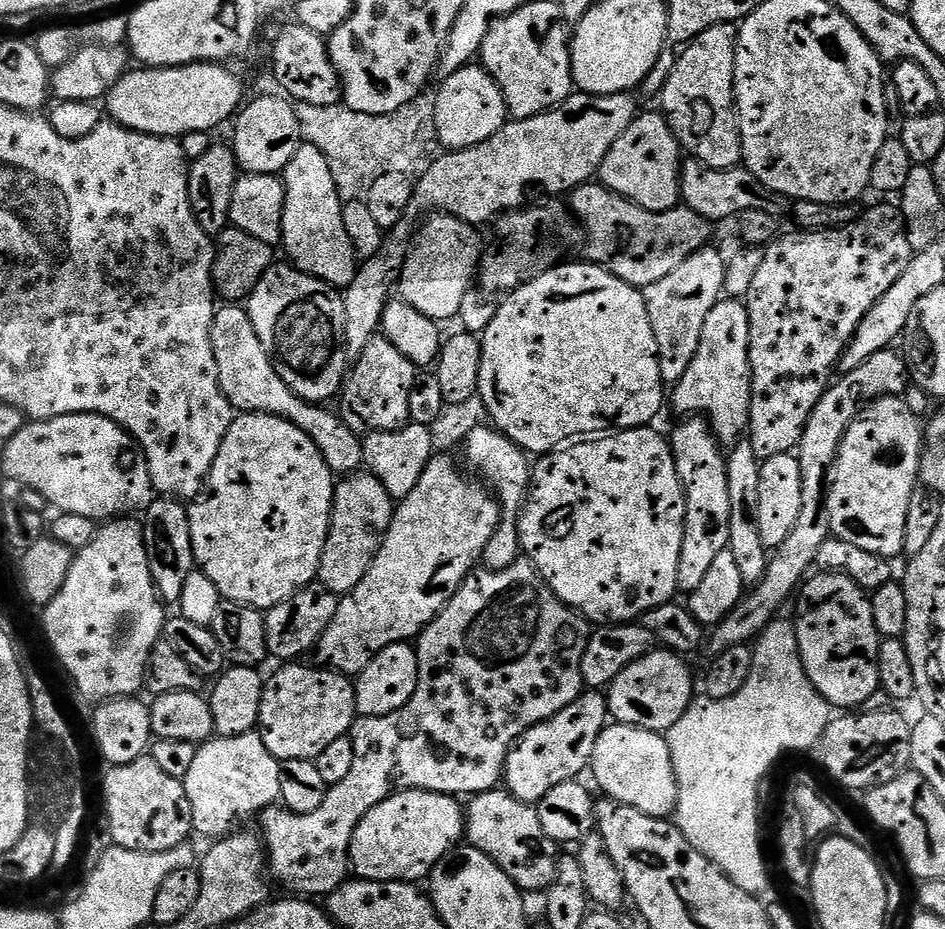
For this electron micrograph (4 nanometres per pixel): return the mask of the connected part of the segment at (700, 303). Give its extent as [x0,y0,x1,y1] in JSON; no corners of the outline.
[643,246,725,386]

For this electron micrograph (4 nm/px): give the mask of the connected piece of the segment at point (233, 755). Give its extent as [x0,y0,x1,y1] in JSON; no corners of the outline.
[183,731,283,840]

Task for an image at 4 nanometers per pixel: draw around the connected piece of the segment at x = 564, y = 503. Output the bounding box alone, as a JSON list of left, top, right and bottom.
[520,427,688,626]

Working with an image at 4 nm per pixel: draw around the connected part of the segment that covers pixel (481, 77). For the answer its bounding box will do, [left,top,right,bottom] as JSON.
[436,66,510,150]

